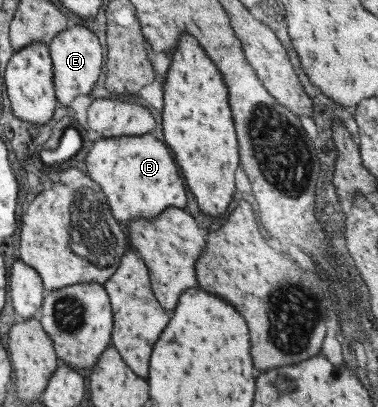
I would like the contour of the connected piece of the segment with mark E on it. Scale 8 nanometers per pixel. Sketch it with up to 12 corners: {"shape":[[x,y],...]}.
{"shape":[[73,25],[48,44],[57,105],[89,94],[99,39]]}

